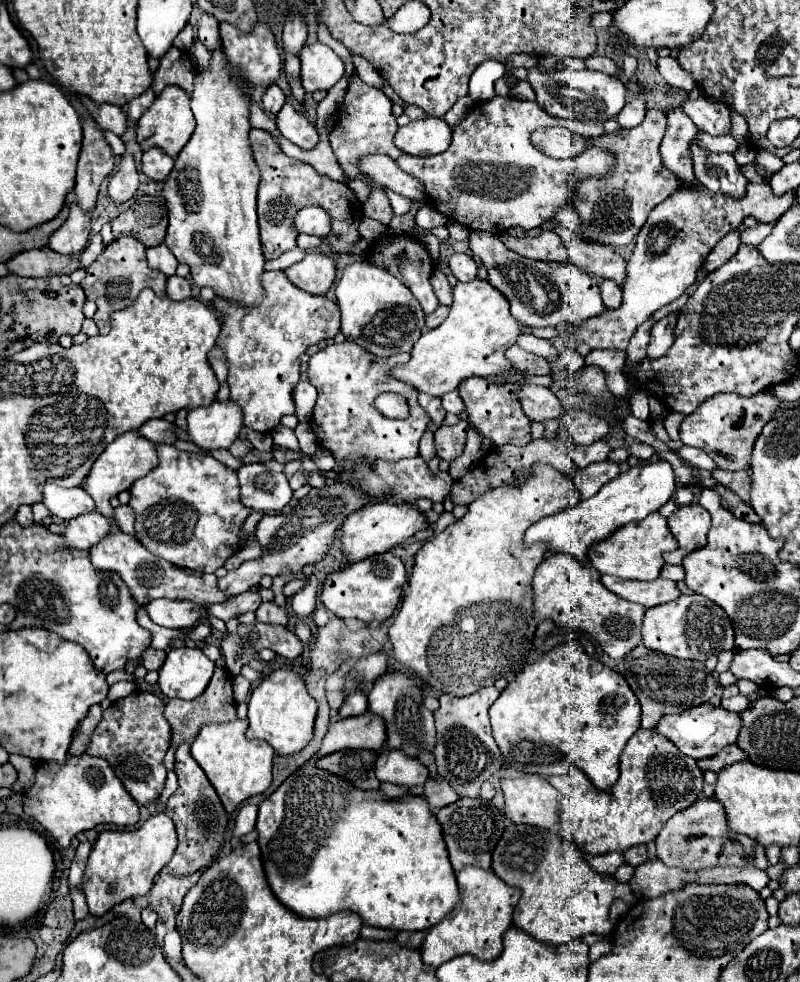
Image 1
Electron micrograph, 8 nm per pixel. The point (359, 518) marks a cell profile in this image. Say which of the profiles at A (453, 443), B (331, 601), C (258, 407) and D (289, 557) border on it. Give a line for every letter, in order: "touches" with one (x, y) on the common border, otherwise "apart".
A: apart
B: touches (368, 556)
C: apart
D: touches (355, 511)

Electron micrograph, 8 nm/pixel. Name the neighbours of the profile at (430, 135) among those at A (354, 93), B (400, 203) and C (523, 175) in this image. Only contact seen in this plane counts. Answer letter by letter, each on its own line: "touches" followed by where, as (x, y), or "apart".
A: touches (394, 142)
B: apart
C: touches (431, 155)

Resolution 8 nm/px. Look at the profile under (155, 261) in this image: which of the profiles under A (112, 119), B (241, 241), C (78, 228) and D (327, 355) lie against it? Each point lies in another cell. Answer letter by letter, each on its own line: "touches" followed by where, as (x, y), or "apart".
A: apart
B: touches (171, 252)
C: apart
D: apart

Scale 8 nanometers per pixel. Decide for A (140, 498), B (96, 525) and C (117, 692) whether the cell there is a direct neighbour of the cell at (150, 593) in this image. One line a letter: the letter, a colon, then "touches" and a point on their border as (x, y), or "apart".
A: touches (170, 561)
B: touches (100, 541)
C: apart

